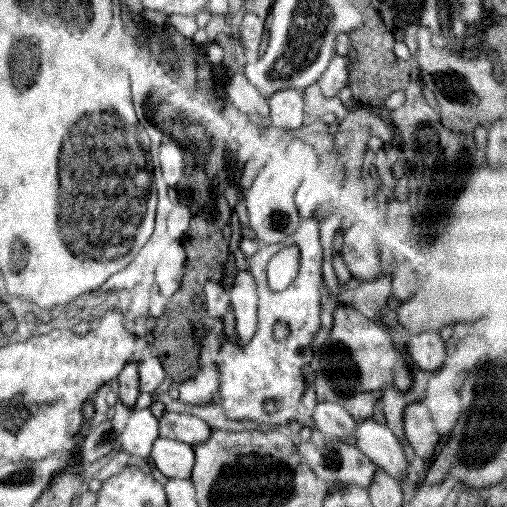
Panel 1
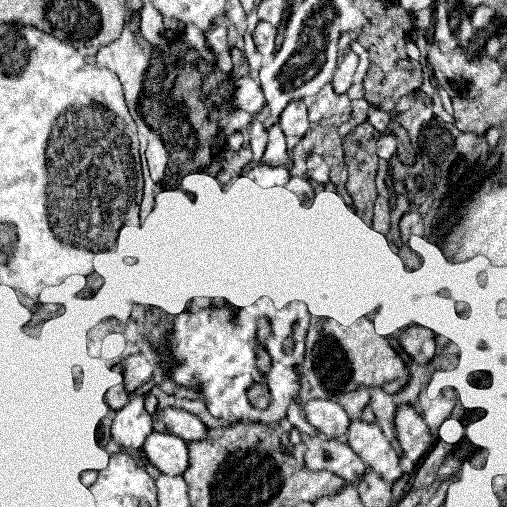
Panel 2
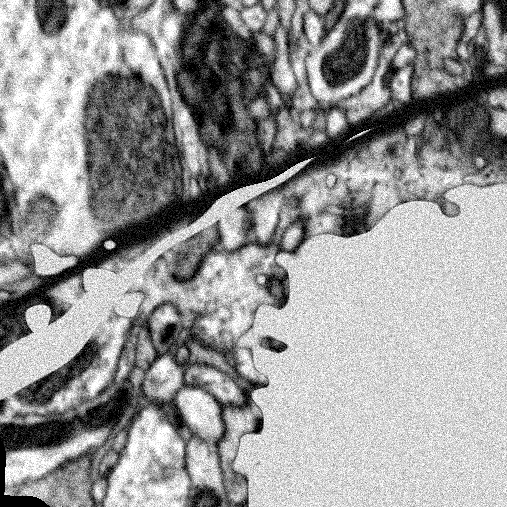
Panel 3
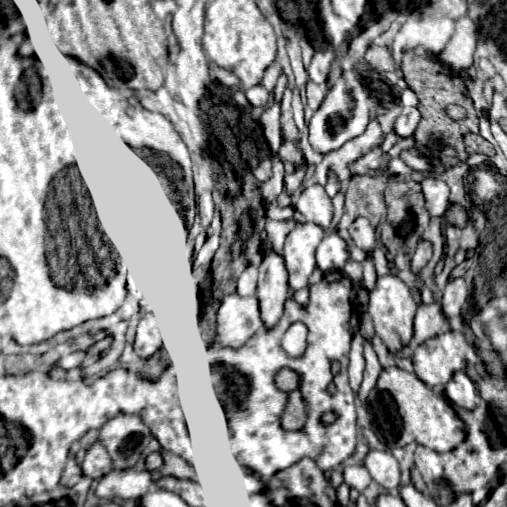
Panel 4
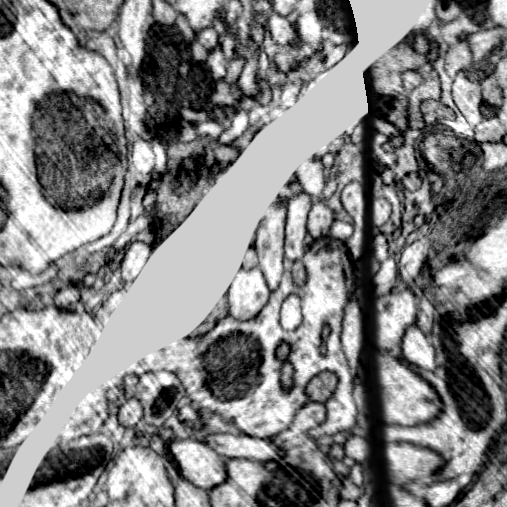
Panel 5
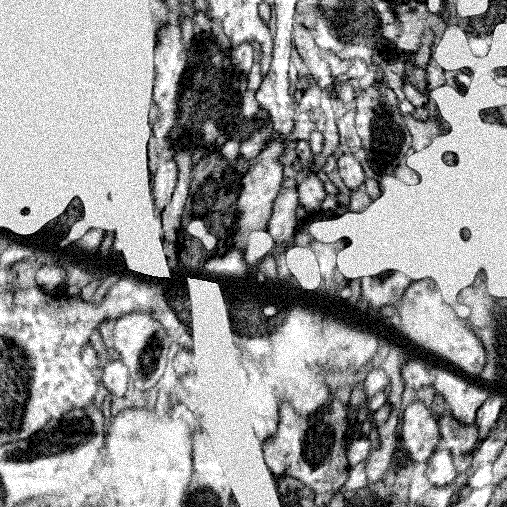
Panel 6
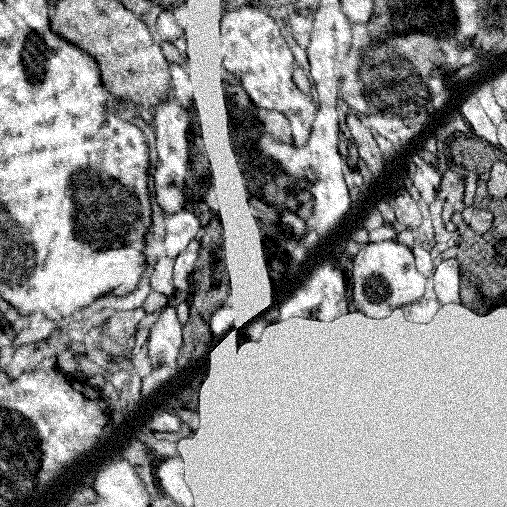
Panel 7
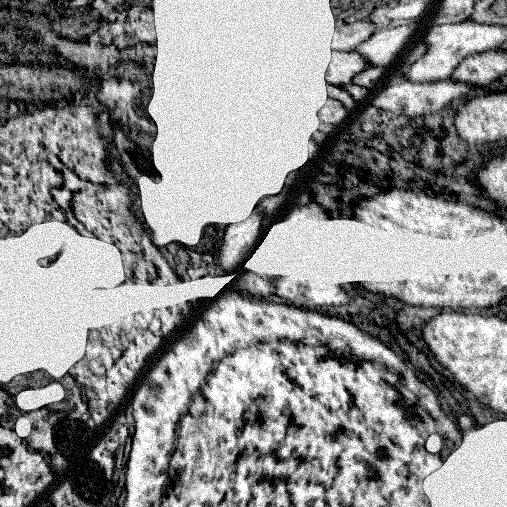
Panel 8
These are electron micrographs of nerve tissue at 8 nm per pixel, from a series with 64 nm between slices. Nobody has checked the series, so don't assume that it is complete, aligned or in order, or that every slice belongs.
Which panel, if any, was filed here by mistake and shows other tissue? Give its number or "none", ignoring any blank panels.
8

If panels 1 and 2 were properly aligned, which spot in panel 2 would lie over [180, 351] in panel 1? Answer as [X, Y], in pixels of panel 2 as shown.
[169, 345]

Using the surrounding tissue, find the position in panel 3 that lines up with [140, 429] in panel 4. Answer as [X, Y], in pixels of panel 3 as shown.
[175, 320]

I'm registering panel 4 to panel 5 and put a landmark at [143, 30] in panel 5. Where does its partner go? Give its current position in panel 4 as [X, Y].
[198, 91]

